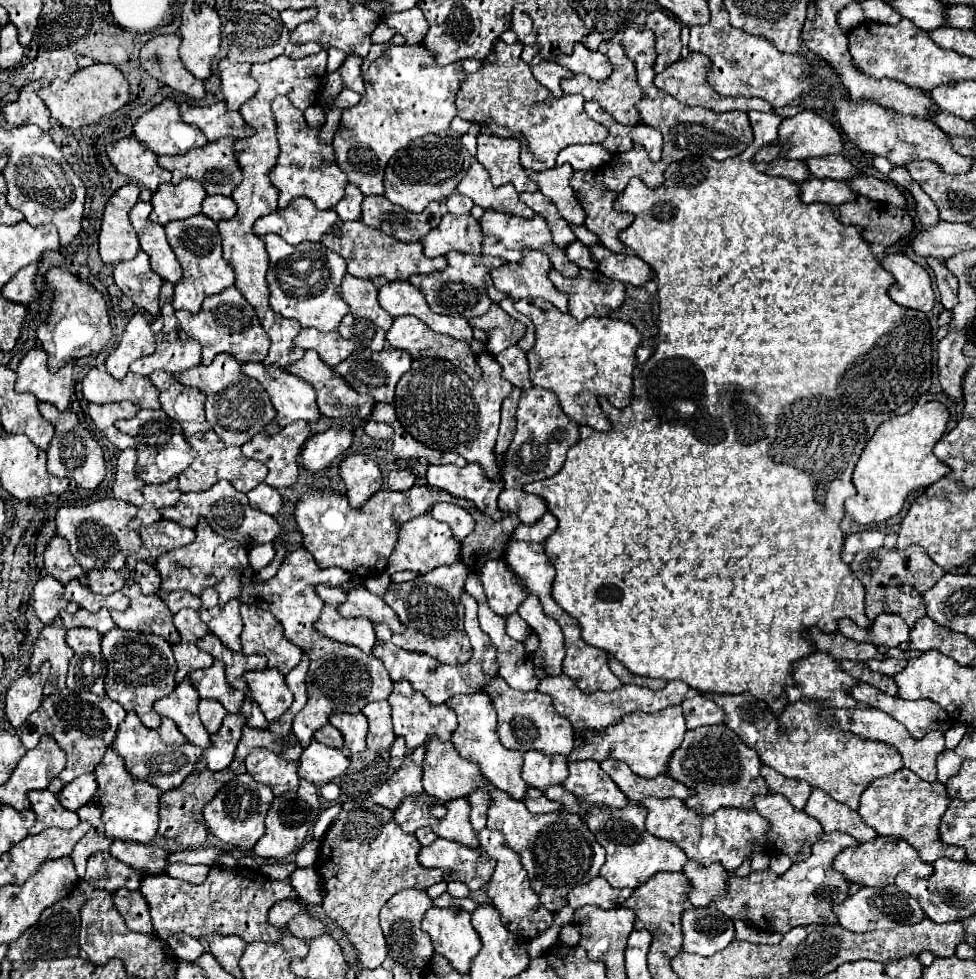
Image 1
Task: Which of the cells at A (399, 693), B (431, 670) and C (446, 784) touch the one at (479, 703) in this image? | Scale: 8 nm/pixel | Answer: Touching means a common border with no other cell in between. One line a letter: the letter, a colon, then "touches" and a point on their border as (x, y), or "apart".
A: touches (456, 719)
B: touches (464, 693)
C: touches (467, 758)

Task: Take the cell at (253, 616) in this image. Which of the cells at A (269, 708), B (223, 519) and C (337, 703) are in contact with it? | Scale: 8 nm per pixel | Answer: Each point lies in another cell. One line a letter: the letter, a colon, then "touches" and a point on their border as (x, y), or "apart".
A: touches (276, 668)
B: apart
C: touches (278, 621)

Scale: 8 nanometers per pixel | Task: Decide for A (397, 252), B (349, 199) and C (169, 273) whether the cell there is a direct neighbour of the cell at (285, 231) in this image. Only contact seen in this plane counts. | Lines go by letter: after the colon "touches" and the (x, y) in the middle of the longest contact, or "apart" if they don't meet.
A: touches (326, 234)
B: touches (337, 214)
C: apart

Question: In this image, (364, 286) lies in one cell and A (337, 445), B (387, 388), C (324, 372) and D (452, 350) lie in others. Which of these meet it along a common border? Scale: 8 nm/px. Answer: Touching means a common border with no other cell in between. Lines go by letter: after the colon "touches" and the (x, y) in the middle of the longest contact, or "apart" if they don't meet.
A: apart
B: touches (373, 350)
C: apart
D: touches (387, 331)

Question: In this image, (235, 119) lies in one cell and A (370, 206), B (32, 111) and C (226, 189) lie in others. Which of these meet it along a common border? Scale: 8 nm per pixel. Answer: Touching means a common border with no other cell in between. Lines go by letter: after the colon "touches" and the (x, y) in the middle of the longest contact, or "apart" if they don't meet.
A: apart
B: apart
C: touches (224, 136)

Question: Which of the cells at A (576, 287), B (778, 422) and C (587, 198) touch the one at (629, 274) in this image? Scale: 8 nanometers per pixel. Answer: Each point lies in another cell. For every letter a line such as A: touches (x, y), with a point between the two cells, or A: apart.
A: touches (611, 278)
B: touches (643, 260)
C: touches (612, 250)

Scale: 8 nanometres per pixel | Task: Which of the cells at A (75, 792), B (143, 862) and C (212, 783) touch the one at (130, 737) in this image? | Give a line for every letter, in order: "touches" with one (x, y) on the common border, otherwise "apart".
A: apart
B: apart
C: touches (180, 784)

